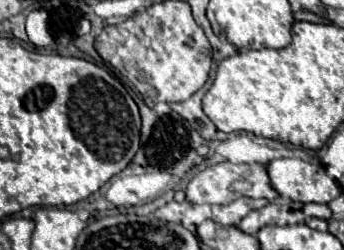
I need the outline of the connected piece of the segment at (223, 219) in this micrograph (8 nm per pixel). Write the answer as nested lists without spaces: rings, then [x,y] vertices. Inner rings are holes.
[[[239,197],[233,203],[227,205],[213,205],[213,221],[221,225],[239,225],[239,221],[253,209],[263,207],[265,199],[251,199],[251,197]]]

